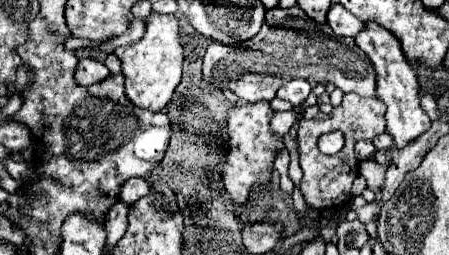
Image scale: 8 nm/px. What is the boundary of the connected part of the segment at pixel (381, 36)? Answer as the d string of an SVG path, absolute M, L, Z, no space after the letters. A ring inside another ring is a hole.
M365 24L365 30L361 30L355 38L357 46L371 58L375 72L377 72L377 98L381 98L387 106L387 134L393 138L393 146L389 150L397 150L407 146L409 142L413 142L415 138L419 138L423 132L429 130L431 120L427 118L427 114L421 110L419 106L419 84L417 84L417 76L411 70L411 66L407 64L403 52L401 52L401 44L399 40L389 34L385 28L381 28L379 24Z

